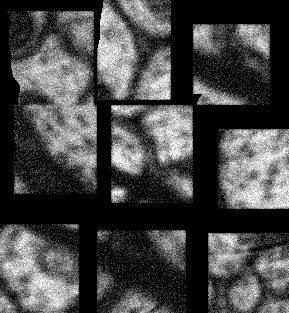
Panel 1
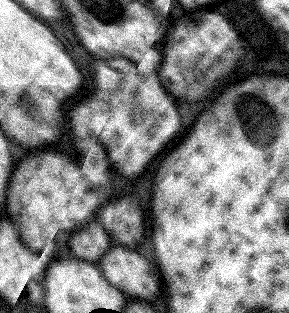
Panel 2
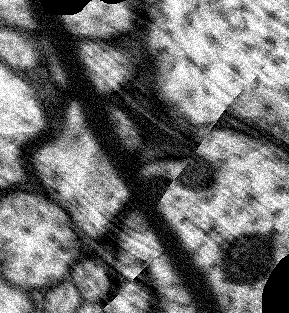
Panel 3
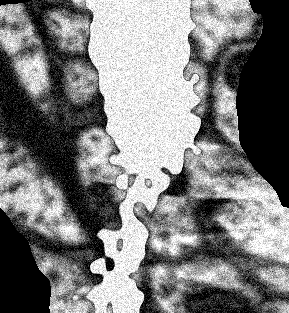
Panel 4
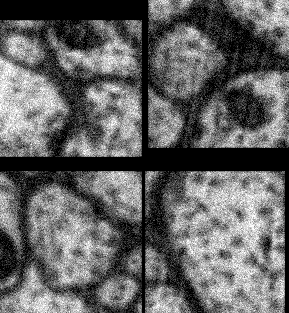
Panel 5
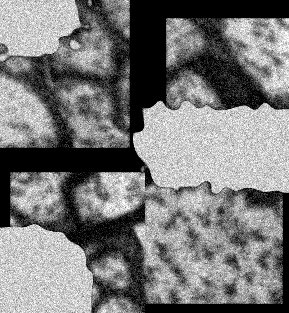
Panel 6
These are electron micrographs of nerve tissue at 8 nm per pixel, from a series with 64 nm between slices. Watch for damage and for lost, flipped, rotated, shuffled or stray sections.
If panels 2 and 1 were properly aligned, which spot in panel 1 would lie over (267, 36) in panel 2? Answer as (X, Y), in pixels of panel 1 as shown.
(59, 178)

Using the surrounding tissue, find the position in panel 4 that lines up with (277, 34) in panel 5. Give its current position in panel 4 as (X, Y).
(80, 281)

